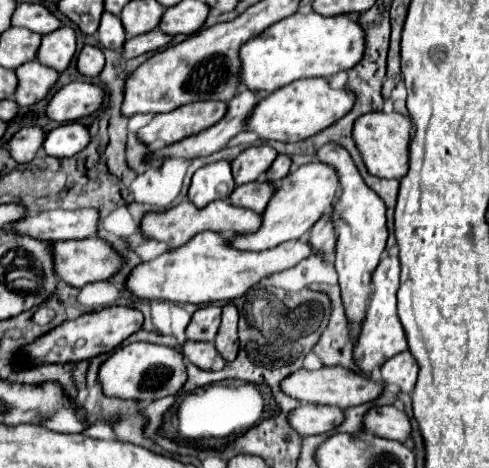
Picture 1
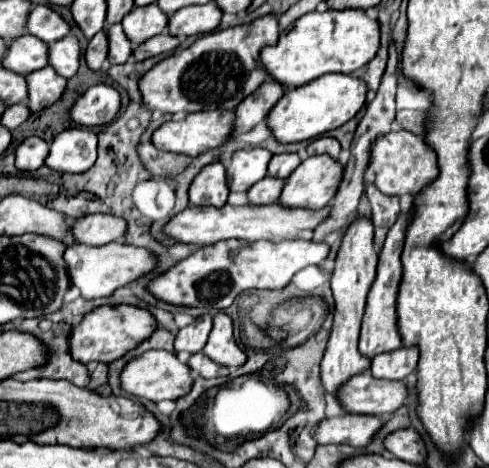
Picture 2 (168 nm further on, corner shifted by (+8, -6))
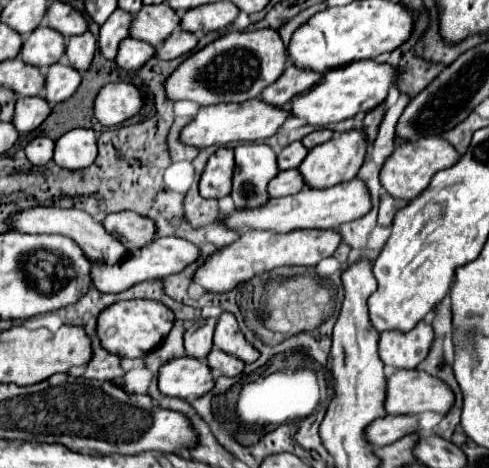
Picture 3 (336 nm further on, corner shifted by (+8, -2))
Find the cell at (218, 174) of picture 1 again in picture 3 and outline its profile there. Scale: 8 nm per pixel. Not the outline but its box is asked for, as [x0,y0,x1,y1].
[200,148,234,198]

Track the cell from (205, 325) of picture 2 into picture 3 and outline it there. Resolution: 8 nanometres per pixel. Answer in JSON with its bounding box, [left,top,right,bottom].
[184,318,216,360]

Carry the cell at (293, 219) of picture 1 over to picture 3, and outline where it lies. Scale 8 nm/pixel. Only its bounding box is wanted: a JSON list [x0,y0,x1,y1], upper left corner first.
[300,130,368,188]

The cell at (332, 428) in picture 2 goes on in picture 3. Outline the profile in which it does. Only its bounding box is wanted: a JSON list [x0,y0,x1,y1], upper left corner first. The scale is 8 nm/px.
[366,416,418,446]

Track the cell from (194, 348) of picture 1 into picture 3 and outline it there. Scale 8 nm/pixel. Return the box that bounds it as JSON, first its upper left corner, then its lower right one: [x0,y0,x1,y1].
[208,348,244,376]

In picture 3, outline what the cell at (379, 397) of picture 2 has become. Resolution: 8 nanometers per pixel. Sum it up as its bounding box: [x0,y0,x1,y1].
[384,370,456,416]

